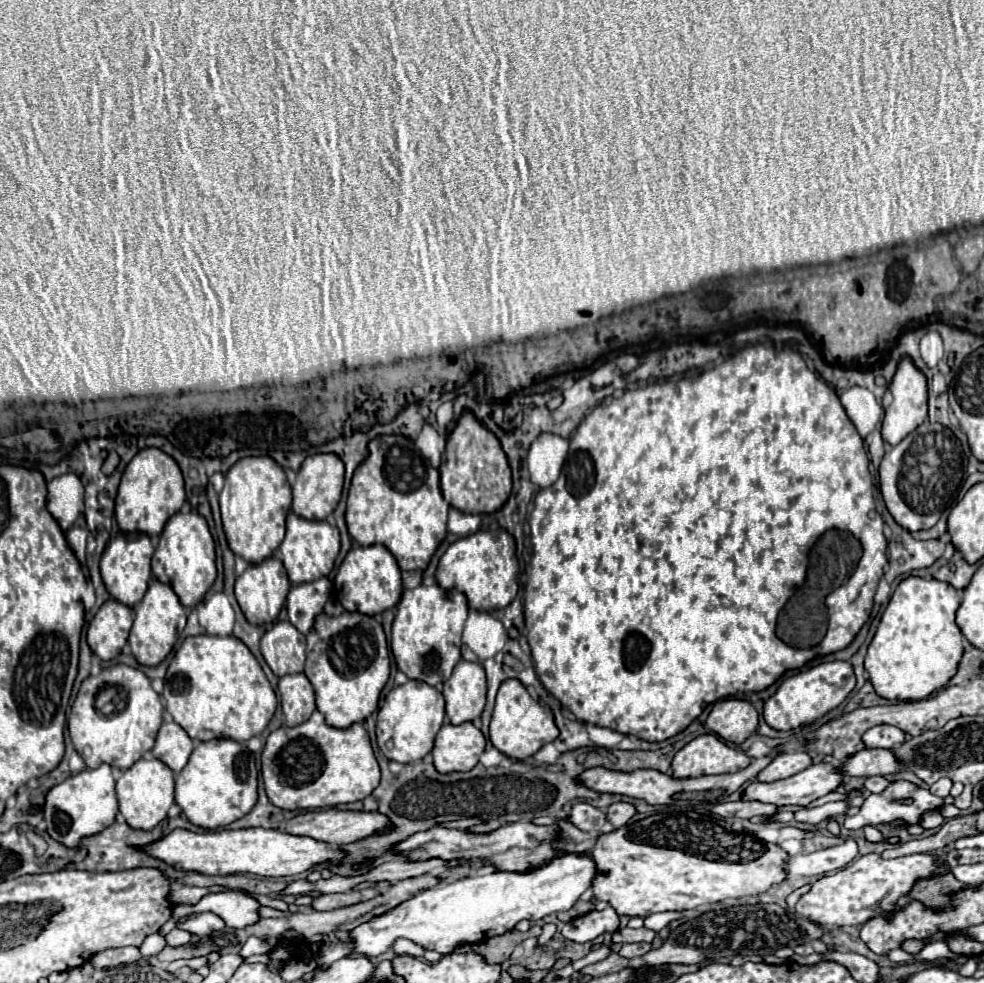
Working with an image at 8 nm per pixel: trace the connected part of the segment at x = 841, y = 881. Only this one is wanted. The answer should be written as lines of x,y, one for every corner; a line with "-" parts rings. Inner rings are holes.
876,853
856,857
846,869
818,879
806,895
796,903
796,911
806,919
820,925
860,925
872,917
886,915
896,907
898,899
906,895
912,883
920,877
930,877
934,873
944,873
942,867
936,867
934,857
930,855
908,855
898,859
882,859

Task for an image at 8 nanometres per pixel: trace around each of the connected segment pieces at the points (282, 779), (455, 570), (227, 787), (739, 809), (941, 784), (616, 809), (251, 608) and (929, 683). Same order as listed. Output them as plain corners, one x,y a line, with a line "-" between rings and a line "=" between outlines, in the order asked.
314,711
312,717
298,727
280,727
270,733
262,751
262,777
270,801
286,811
310,811
336,807
342,803
354,803
366,799
380,783
380,767
370,747
370,737
360,723
350,729
334,729
324,723
322,713
=
478,531
470,537
452,543
440,559
436,581
442,589
456,589
466,595
468,607
474,611
496,611
508,607
518,593
518,561
514,555
512,537
496,537
488,531
=
214,739
200,743
190,755
188,765
176,779
176,803
182,815
196,827
218,829
248,815
258,801
258,769
254,755
244,743
=
736,801
736,803
718,803
712,807
714,815
720,817
740,817
740,819
750,819
754,815
774,815
776,807
774,805
762,805
760,801
=
948,777
938,779
938,781
930,787
930,791
932,791
934,795
938,795
938,797
948,797
948,795
950,795
950,789
952,789
952,781
950,781
=
614,803
608,807
606,815
608,815
608,821
614,825
614,827
624,827
628,825
628,821
636,815
636,807
630,805
630,803
=
270,557
258,565
248,565
244,575
240,575
236,579
236,599
238,599
238,605
244,613
244,617
252,625
266,625
266,623
274,623
278,619
282,607
286,605
290,587
292,585
290,585
290,579
286,575
282,561
276,557
=
906,577
896,587
864,663
880,697
888,701
920,701
948,685
964,653
962,633
954,623
958,607
960,597
950,583

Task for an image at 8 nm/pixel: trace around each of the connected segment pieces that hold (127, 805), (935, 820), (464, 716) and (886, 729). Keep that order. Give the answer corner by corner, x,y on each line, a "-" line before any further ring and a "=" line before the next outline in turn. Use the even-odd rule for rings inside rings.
146,755
118,777
118,781
116,781
116,797
118,797
120,813
124,815
126,823
132,829
150,831
162,819
166,819
168,809
174,803
174,773
162,761
=
940,811
924,813
924,817
922,817
922,821
920,821
920,825
922,825
924,829
938,829
942,823
944,823
944,817
940,815
=
460,661
452,677
444,683
446,715
452,725
474,721
482,715
486,703
486,675
480,663
=
878,725
874,729
868,729
864,733
864,743
872,749
876,747
882,747
882,749
892,749
894,745
900,745
906,741
906,735
898,729
898,727
892,727
892,725

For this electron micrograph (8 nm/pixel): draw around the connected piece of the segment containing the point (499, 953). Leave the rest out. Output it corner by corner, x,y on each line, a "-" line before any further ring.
514,929
514,931
508,931
508,933
504,933
504,935
492,937
492,939
488,939
488,941
474,943
472,949
474,949
476,953
482,953
482,955
486,957
486,961
490,961
490,963
504,963
504,961
510,959
514,947
520,945
526,937
530,937
528,931
526,931
526,933
520,933
520,931

